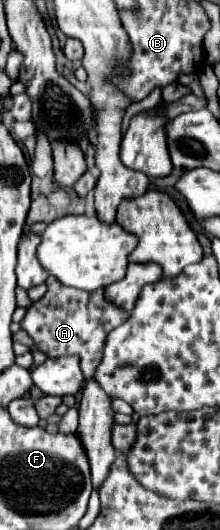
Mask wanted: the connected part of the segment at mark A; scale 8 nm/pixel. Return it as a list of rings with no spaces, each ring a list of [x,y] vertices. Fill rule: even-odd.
[[[47,279],[47,293],[27,311],[21,327],[33,337],[37,347],[45,351],[49,357],[77,355],[81,359],[81,371],[85,381],[89,381],[95,373],[95,367],[101,359],[101,349],[109,331],[127,321],[127,313],[119,311],[119,307],[111,307],[107,299],[103,299],[103,289],[99,291],[75,291],[71,287],[63,287],[57,279]]]

